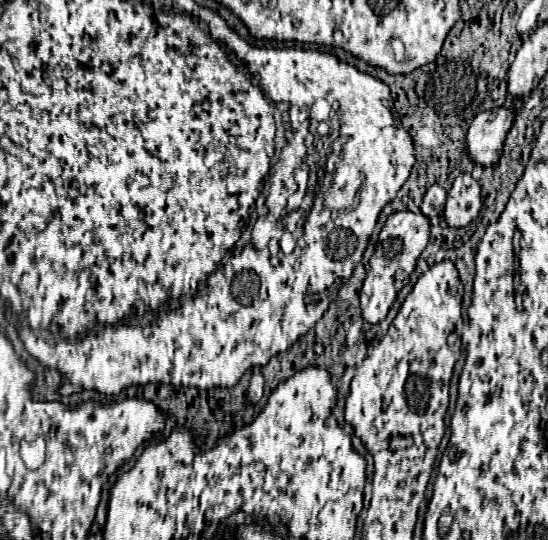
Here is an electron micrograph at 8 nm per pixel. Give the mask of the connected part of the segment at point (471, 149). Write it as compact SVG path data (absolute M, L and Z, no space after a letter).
M493 108L475 116L465 136L465 152L477 166L493 166L503 152L505 136L513 124L513 112L507 108Z

